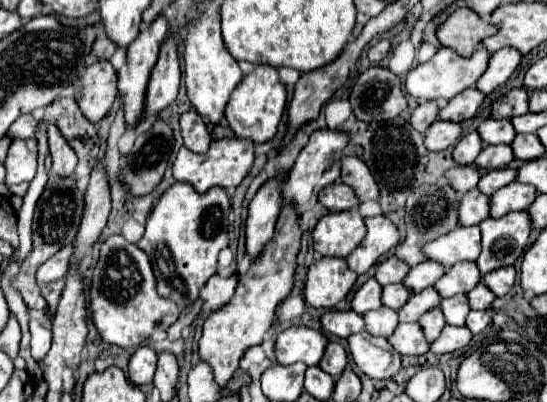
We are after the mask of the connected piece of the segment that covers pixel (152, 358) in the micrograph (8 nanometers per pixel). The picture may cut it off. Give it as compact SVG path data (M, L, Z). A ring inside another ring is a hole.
M148 345L138 347L136 353L130 357L130 367L128 367L130 381L134 385L152 383L152 377L156 371L156 359L158 359L158 353L152 347Z

